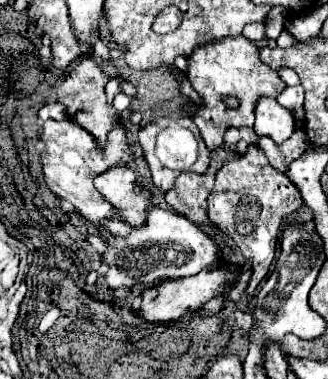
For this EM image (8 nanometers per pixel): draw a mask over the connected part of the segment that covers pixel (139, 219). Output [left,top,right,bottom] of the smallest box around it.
[95,167,153,229]

